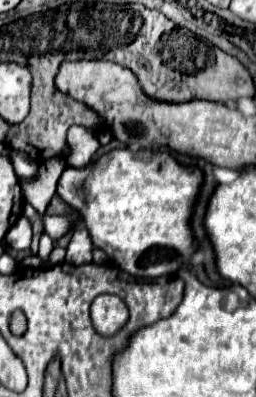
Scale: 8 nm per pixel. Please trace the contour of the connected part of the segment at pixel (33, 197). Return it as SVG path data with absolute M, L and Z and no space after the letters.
M51 158L49 162L41 164L35 180L21 182L25 202L31 204L37 214L45 214L45 208L49 206L49 200L55 194L57 180L65 168L67 168L65 158Z

